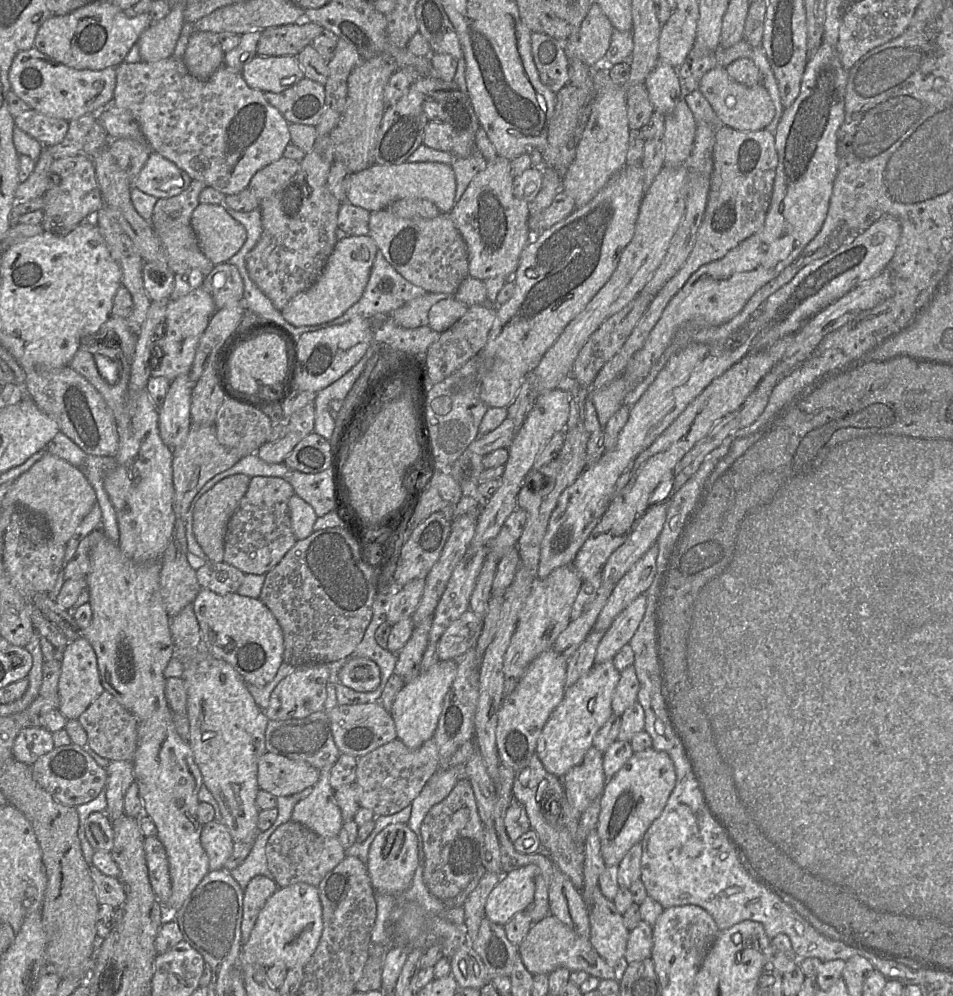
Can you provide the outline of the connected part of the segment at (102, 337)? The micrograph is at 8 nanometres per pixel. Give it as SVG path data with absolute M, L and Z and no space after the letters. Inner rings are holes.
M110 316L99 332L93 336L95 341L115 346L123 358L131 364L138 336L130 329L127 319Z

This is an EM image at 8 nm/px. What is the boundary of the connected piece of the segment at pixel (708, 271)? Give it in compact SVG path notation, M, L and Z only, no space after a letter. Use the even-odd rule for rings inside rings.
M822 42L817 51L808 59L799 95L791 106L784 109L774 133L778 164L771 201L763 226L722 258L700 266L671 298L643 347L633 355L624 372L601 388L591 388L590 399L595 405L601 428L604 428L609 419L624 405L625 396L649 374L653 365L671 344L676 330L682 324L694 319L703 319L709 325L720 325L733 319L742 311L755 292L791 264L819 232L827 215L838 171L837 133L845 118L848 76L849 71L842 66L834 48Z

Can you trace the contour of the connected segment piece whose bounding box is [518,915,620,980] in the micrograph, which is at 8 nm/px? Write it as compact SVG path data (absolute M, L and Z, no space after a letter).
M548 915L532 925L524 940L518 945L518 952L526 969L532 975L549 975L558 968L566 968L570 972L584 971L589 976L597 977L600 980L618 980L620 973L620 969L608 965L597 953L589 938L578 935L553 915Z

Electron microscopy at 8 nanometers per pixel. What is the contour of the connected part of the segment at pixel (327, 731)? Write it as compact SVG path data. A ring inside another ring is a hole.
M325 710L305 718L269 720L265 731L265 747L268 752L305 761L318 770L333 765L341 754L334 742L330 719Z

